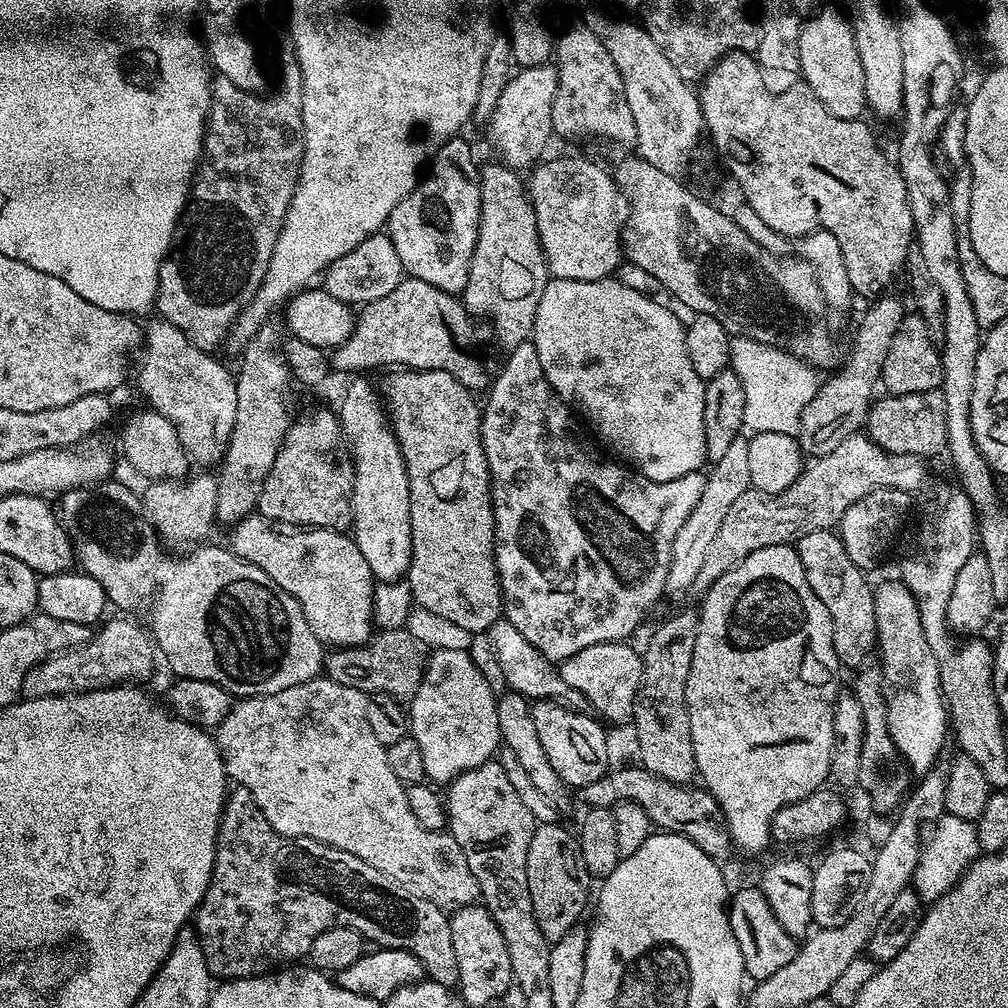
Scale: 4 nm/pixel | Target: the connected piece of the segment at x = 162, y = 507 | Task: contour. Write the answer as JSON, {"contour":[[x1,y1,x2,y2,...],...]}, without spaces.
{"contour":[[189,475,179,482,175,480,153,480,142,492,142,503,149,525,157,537,168,540,196,540,208,536,216,524,216,503,218,490,216,476]]}

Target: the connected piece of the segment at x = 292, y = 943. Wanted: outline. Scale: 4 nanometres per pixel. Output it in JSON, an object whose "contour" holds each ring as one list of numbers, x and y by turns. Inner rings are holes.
{"contour":[[239,786,229,791,225,801,224,809,220,815,220,832,216,835,216,853,214,854,214,870,208,883,208,889,204,895,204,901,197,908,194,917,194,935,200,941,202,950,206,954,206,966,212,971,217,981,227,982,229,980,245,980,248,976,263,976,273,967,272,960,277,960,277,965,288,966,291,960,304,960,310,950,310,942,322,932,331,928,353,928,359,936,364,937,369,945,381,948,400,948,403,952,414,954,418,962,422,962,425,973,431,979,437,980,442,986,455,989,459,985,458,958,454,958,454,938,450,938,450,916,445,909,438,907,434,902,426,898,418,898,410,890,406,890,394,878,382,874,382,870,374,870,374,866,366,866,362,858,354,858,354,854,346,854,346,850,333,848,331,844,323,844,317,840,311,840,305,836,279,836,266,822,264,811,254,802,248,788]]}

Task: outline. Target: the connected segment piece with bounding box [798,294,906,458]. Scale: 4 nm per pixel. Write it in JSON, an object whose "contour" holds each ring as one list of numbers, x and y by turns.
{"contour":[[893,294,881,295,879,298,873,299,871,303,869,303,872,305,870,305,869,308,866,309,865,312,862,313,860,316,860,325,858,325,856,328,856,337,854,337,852,340,852,349,849,350,848,356,846,352,846,359,843,361,842,367,839,367,836,371,833,371,831,375,829,375,833,376,830,377,829,380,825,382,825,384,823,381,823,383,821,383,819,387,817,387,814,398,808,403,808,405,806,406,806,410,802,410,802,418,800,419,800,426,798,429,798,441,800,443,802,452,804,454,807,454,809,457,815,458,818,456,825,456,826,454,830,454,830,450,834,450,834,446,838,446,839,444,841,444,847,436,857,435,857,433,859,433,861,429,865,427,868,418,868,409,874,400,872,391,875,390,876,384,878,388,878,385,881,383,882,380,884,363,886,362,886,350,890,350,890,338,894,338,894,330,898,330,898,322,902,322,902,318,906,315,906,308,904,308,903,302,900,301,898,297,892,295]]}

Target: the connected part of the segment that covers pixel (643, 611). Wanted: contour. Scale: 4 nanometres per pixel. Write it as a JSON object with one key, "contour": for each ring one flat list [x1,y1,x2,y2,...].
{"contour":[[526,339,518,346,514,346,504,360,500,373,495,373,490,387,487,389,488,401,483,401,480,418,480,440,484,443,484,453,488,463,488,476,492,480,492,509,496,523,496,542,494,555,496,557,496,573,500,579,500,596,504,600,503,615,510,623,518,628,523,638,530,645,553,662,563,662,578,650,595,644,615,644,629,639,628,635,639,626,648,612,648,606,659,596,665,595,664,583,666,574,670,570,670,550,674,546,682,522,690,518,690,510,698,506,698,498,702,498,705,473,703,471,682,474,670,482,654,482,646,478,641,472,617,462,615,459,604,460,602,453,596,449,597,441,587,436,580,429,578,421,572,417,573,409,550,386,544,377,542,366,538,362,536,348,531,339]]}

